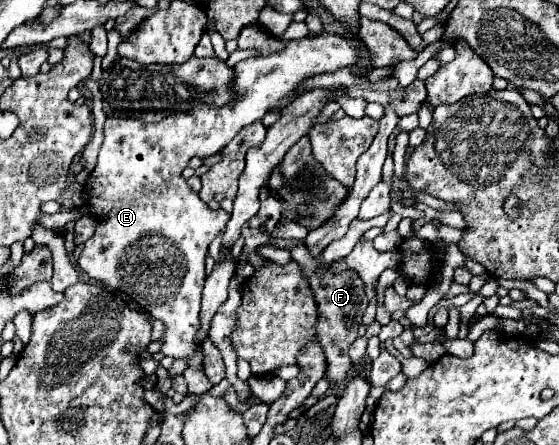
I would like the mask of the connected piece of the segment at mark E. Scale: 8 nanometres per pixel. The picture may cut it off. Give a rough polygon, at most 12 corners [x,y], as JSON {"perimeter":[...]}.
{"perimeter":[[320,33],[236,63],[232,101],[108,117],[78,265],[204,369],[204,259],[230,215],[182,179],[300,81],[350,67]]}

